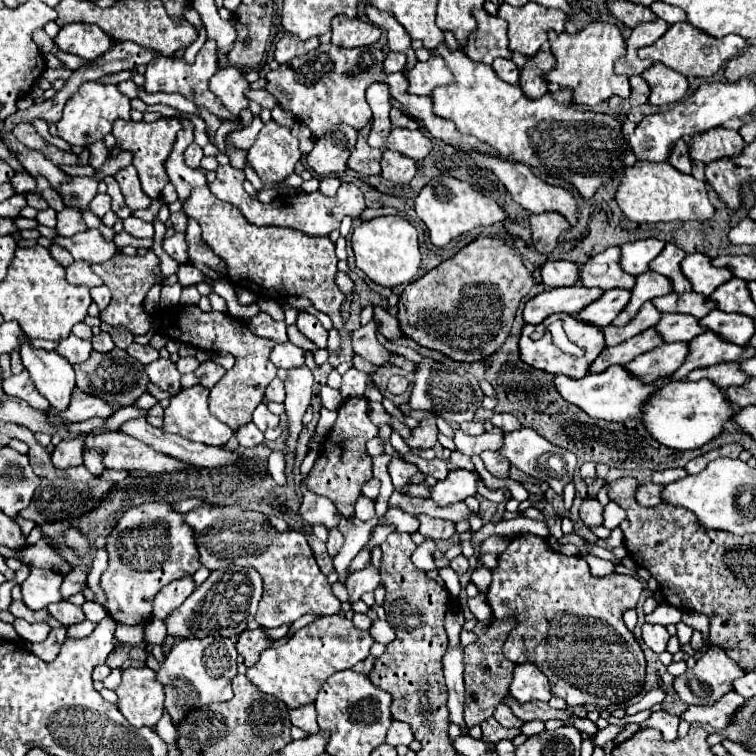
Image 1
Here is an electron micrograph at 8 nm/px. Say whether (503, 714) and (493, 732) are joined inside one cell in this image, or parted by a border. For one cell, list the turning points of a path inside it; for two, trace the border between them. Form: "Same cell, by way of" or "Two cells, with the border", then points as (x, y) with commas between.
Two cells, with the border (493, 717), (496, 718), (496, 720), (498, 720), (498, 722), (502, 726), (505, 726), (506, 728), (521, 728)

